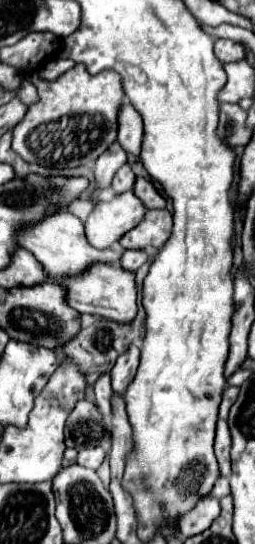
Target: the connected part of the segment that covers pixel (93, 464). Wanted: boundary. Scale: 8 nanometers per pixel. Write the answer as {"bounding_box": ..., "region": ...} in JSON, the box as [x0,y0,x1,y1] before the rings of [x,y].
{"bounding_box":[77,448,105,470],"region":[[[87,448],[87,450],[81,450],[81,452],[79,452],[77,462],[79,462],[81,466],[87,466],[87,468],[97,470],[97,468],[101,466],[103,458],[105,458],[105,450],[103,450],[103,448]]]}

